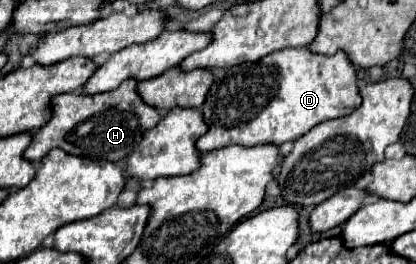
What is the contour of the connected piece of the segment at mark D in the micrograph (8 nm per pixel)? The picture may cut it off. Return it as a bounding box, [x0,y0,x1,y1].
[197,48,361,152]

